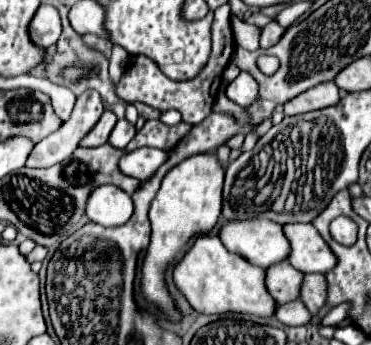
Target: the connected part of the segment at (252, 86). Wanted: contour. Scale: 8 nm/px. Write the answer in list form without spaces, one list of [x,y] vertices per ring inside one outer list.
[[[241,72],[229,86],[227,86],[227,96],[233,102],[239,102],[241,106],[249,108],[257,96],[259,96],[259,84],[249,72]]]

